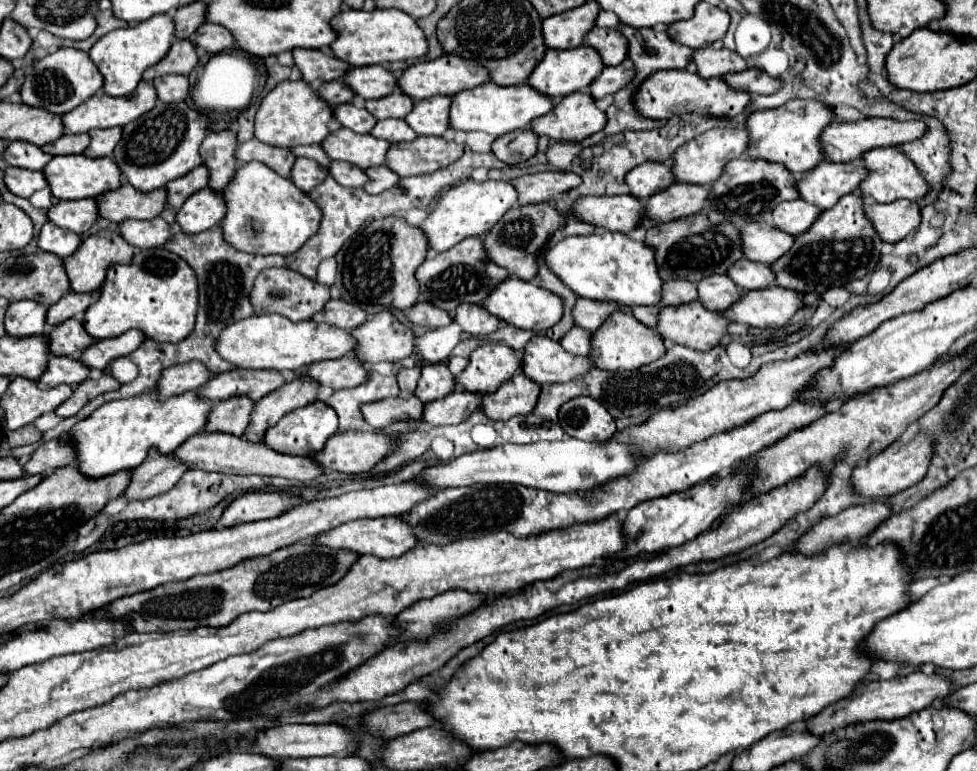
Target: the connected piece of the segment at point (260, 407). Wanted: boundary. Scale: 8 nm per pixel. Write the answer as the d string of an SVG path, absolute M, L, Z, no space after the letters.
M293 377L293 381L285 383L281 389L255 403L255 411L251 415L245 437L253 443L261 441L263 433L273 427L285 413L319 401L319 389L321 385L315 385L315 381L307 381L307 377Z

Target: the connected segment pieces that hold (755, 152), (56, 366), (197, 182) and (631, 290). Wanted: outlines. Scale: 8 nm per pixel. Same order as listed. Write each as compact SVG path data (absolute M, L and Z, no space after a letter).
M793 99L779 109L751 113L747 117L747 131L751 135L747 153L751 159L767 159L783 163L795 175L807 173L809 169L825 161L819 135L833 121L837 121L833 107L815 99Z
M51 355L47 371L43 373L43 377L39 377L39 387L49 389L49 387L55 387L55 385L61 385L61 383L79 385L89 377L89 371L91 369L81 365L79 359Z
M199 165L191 173L179 177L167 185L167 205L173 211L179 211L183 201L203 187L207 187L207 169L203 169L203 165Z
M597 231L587 237L567 237L545 255L549 269L579 297L599 301L619 301L629 307L657 305L661 301L663 281L655 265L655 249L633 241L625 233Z

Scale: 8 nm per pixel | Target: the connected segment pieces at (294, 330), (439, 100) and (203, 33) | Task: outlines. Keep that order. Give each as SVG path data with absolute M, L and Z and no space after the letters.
M277 313L253 315L249 319L231 323L221 331L217 339L219 355L229 363L233 363L235 367L277 369L277 371L299 371L315 361L339 359L339 357L345 357L347 353L355 353L355 347L357 347L357 341L347 329L339 329L339 327L331 327L327 323L315 323L315 321L293 323L287 317Z
M431 97L427 101L417 101L405 121L417 135L443 135L447 131L449 107L451 97Z
M203 23L193 39L195 45L203 47L209 53L221 53L225 49L231 49L235 39L231 37L229 29L223 29L223 25L211 25L211 23Z

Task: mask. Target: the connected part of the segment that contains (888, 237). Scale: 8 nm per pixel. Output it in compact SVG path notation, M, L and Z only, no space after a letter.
M893 201L887 205L867 203L865 211L879 237L889 243L905 239L921 225L921 207L915 201Z

